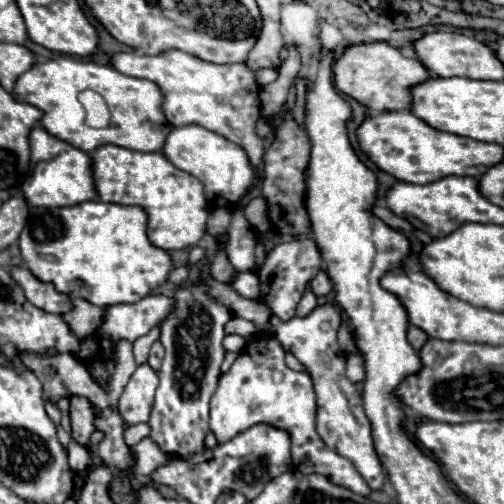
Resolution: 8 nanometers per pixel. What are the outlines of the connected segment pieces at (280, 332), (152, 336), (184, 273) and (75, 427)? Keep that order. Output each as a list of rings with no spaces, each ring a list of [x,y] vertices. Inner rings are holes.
[[[333,302],[315,306],[305,318],[295,318],[283,324],[273,314],[269,318],[269,330],[263,334],[275,338],[285,352],[291,352],[311,374],[317,392],[317,434],[327,448],[351,460],[357,472],[367,480],[371,490],[379,490],[385,484],[383,468],[375,452],[371,422],[363,410],[363,398],[357,386],[345,376],[345,354],[337,342],[337,330],[341,324],[341,312]],[[271,322],[275,328],[271,328]]]
[[[157,324],[157,326],[153,326],[153,328],[149,330],[149,334],[141,336],[139,340],[133,342],[133,352],[135,352],[135,360],[137,360],[137,364],[147,362],[149,348],[151,348],[151,344],[153,344],[159,336],[161,336],[161,328],[159,328],[159,324]]]
[[[180,266],[175,267],[168,276],[168,281],[172,282],[173,284],[179,286],[184,284],[189,278],[189,271],[187,267]]]
[[[79,396],[71,398],[71,432],[73,438],[81,444],[81,446],[89,446],[91,444],[91,434],[93,434],[93,418],[95,418],[95,408],[91,404],[87,404],[87,400],[79,400]]]

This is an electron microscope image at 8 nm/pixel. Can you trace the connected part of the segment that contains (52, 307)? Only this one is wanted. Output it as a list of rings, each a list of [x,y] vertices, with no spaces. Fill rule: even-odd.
[[[25,266],[13,268],[11,276],[23,288],[27,300],[31,300],[31,304],[35,304],[37,308],[43,308],[45,312],[55,312],[55,314],[67,314],[73,310],[73,302],[67,294],[57,292],[53,284],[41,282]]]

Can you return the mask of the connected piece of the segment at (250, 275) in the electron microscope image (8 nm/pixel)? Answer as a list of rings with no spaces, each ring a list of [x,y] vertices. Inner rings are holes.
[[[239,272],[237,278],[231,282],[233,288],[245,296],[245,298],[259,298],[261,288],[259,288],[259,278],[255,272]]]

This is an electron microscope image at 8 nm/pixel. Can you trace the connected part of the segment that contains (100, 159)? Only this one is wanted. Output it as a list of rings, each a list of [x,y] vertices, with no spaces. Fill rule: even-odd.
[[[107,144],[93,150],[91,160],[97,196],[103,202],[141,206],[149,216],[147,238],[153,246],[165,252],[183,250],[187,246],[195,246],[205,234],[207,202],[201,182],[195,176],[175,168],[161,152],[145,154]]]

